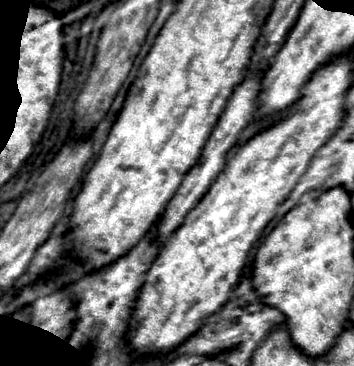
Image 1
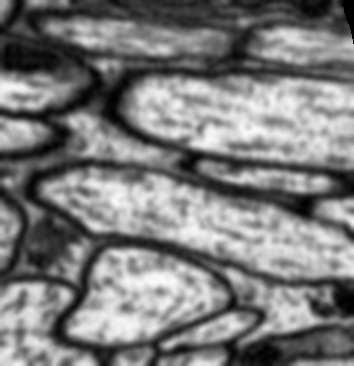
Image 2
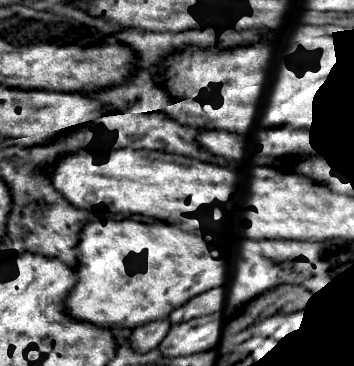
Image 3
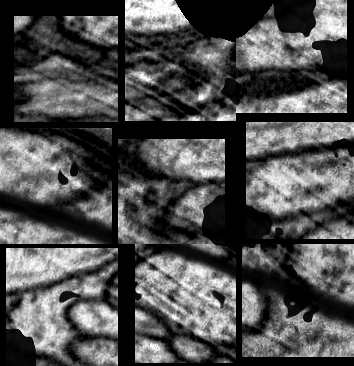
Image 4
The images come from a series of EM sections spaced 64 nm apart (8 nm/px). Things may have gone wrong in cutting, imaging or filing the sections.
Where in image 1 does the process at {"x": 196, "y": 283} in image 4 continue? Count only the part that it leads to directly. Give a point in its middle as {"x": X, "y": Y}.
{"x": 306, "y": 268}

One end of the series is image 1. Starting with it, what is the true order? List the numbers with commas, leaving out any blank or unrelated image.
1, 2, 3, 4

